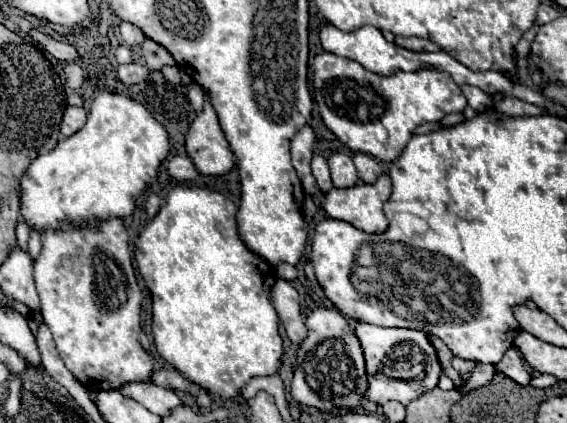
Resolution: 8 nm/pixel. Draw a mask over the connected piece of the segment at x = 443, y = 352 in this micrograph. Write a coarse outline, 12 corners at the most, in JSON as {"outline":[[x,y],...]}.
{"outline":[[429,336],[435,344],[435,352],[439,356],[439,364],[443,374],[459,386],[463,378],[451,366],[453,358],[449,350],[437,336]]}

